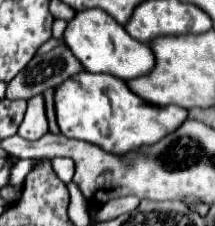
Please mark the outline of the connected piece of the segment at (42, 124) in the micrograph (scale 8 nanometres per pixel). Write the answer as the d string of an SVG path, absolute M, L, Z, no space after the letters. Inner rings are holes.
M36 95L28 101L28 109L24 115L24 121L20 123L18 135L24 139L40 139L44 133L48 133L48 119L44 109L44 97Z

